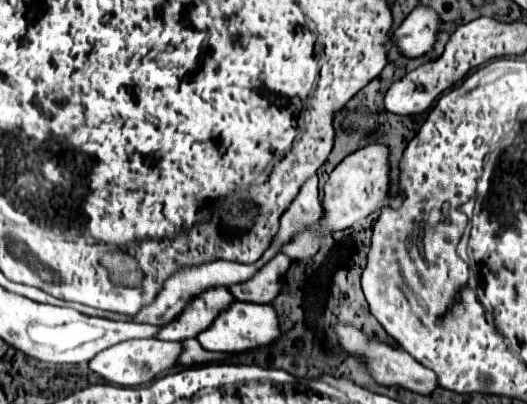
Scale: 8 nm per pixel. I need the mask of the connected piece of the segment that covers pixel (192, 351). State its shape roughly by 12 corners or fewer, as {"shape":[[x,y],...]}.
{"shape":[[193,338],[181,340],[177,364],[193,366],[227,358],[203,350]]}

